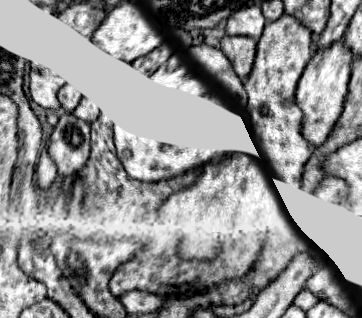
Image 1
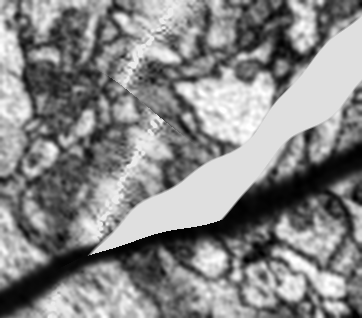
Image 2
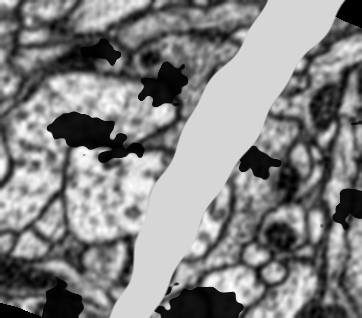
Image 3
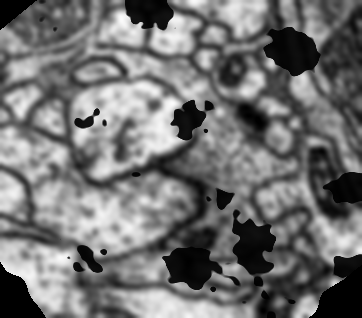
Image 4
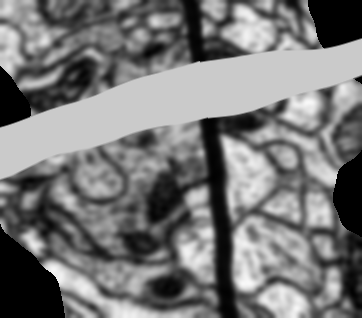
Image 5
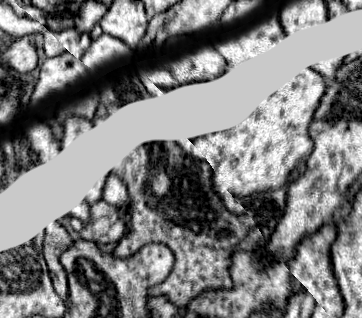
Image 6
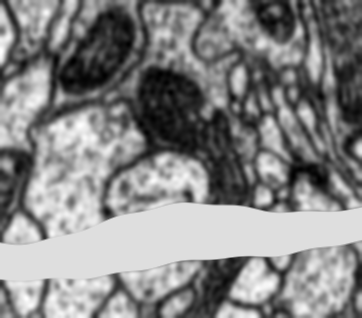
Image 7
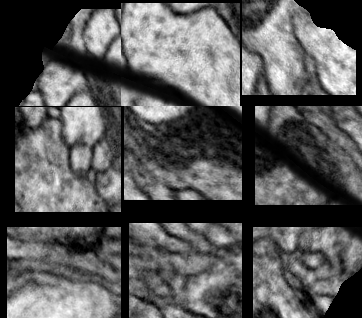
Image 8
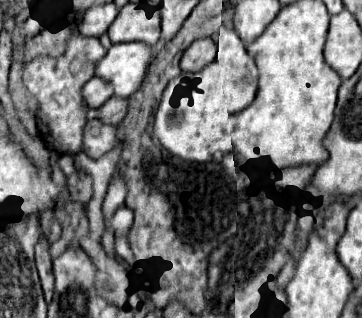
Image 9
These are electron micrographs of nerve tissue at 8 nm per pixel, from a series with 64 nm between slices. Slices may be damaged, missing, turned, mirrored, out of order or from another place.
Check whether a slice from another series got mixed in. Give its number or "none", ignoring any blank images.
2

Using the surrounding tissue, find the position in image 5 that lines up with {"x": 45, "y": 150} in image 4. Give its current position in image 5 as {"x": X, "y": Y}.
{"x": 269, "y": 234}

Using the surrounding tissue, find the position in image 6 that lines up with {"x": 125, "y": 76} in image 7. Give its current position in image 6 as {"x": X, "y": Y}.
{"x": 241, "y": 227}

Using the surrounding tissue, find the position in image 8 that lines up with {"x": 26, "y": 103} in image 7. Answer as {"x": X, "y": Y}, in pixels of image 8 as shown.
{"x": 281, "y": 74}

